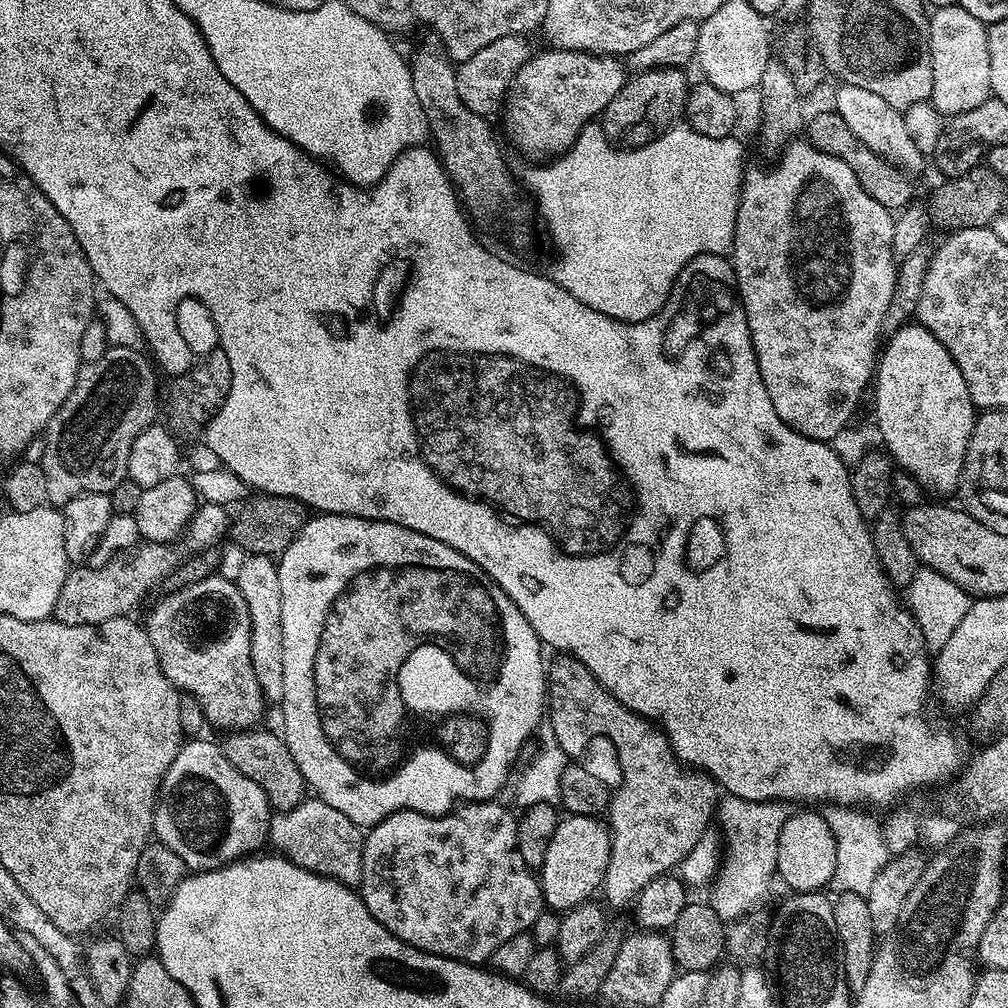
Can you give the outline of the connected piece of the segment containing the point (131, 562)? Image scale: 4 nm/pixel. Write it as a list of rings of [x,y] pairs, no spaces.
[[[140,542],[102,564],[73,567],[62,586],[62,594],[58,594],[56,610],[76,616],[79,624],[101,624],[119,616],[127,617],[179,566],[180,552],[176,546],[172,542]]]

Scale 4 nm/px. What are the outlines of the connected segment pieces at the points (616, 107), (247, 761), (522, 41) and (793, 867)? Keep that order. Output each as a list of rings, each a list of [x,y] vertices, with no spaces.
[[[652,68],[633,75],[602,114],[604,133],[624,146],[641,148],[668,131],[683,117],[690,80],[678,68]]]
[[[236,730],[222,740],[224,756],[238,771],[246,774],[250,782],[258,782],[266,794],[269,805],[276,812],[285,812],[298,806],[306,798],[306,785],[298,762],[290,754],[288,745],[279,735],[261,730]]]
[[[506,34],[506,38],[498,38],[490,42],[490,46],[482,46],[474,58],[466,58],[456,64],[456,81],[458,82],[458,98],[466,105],[466,110],[474,110],[474,114],[492,118],[496,111],[505,107],[518,70],[524,63],[532,59],[534,47],[527,35]]]
[[[816,810],[793,811],[781,828],[775,875],[793,893],[819,892],[832,883],[835,870],[835,840],[826,818]]]

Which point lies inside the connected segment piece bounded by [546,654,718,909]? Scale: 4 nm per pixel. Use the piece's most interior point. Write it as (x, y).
(662, 809)

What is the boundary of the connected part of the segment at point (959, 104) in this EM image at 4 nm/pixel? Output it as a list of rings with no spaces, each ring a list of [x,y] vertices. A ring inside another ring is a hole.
[[[953,2],[937,8],[928,22],[928,45],[934,70],[934,90],[931,105],[944,118],[955,118],[964,112],[982,106],[992,96],[990,82],[990,42],[988,25],[974,18],[970,10],[962,10]]]

